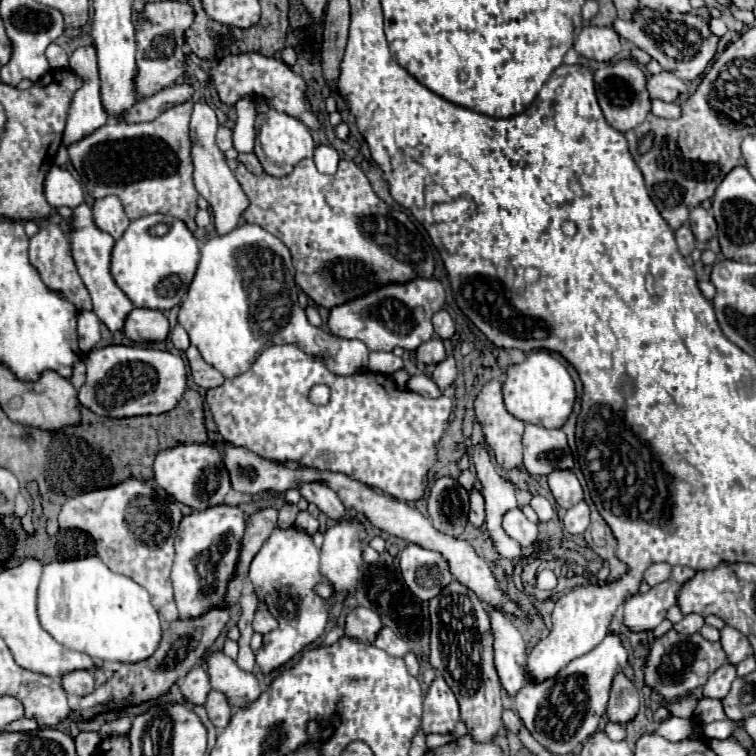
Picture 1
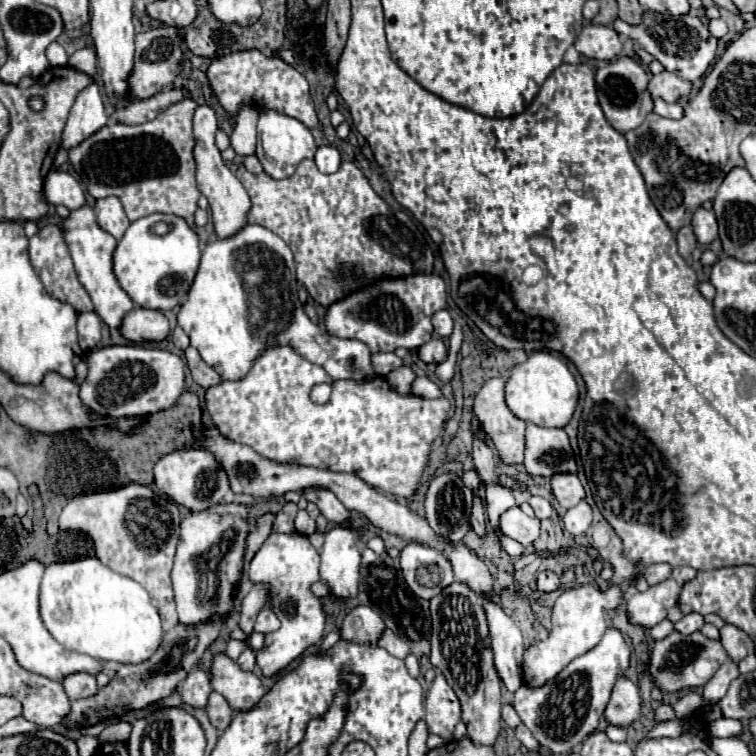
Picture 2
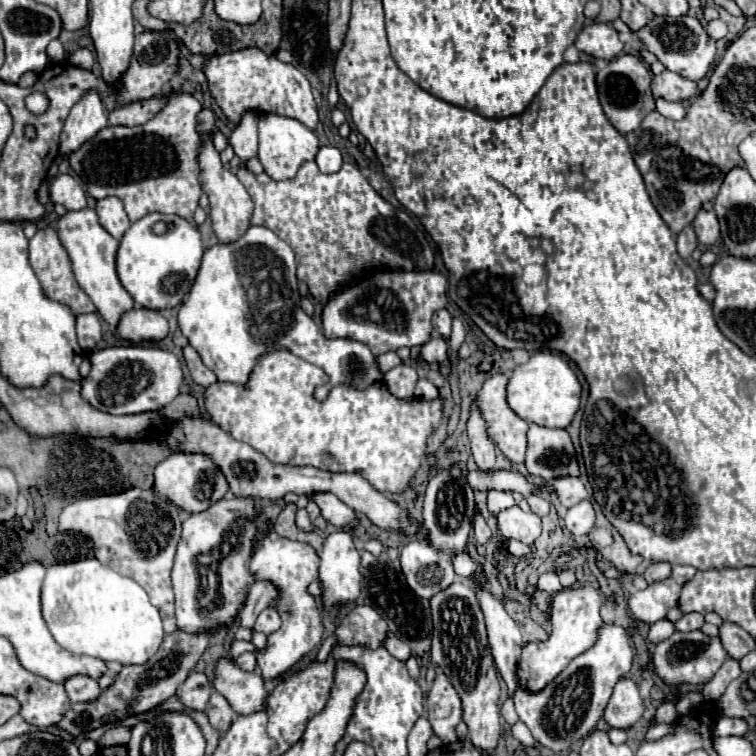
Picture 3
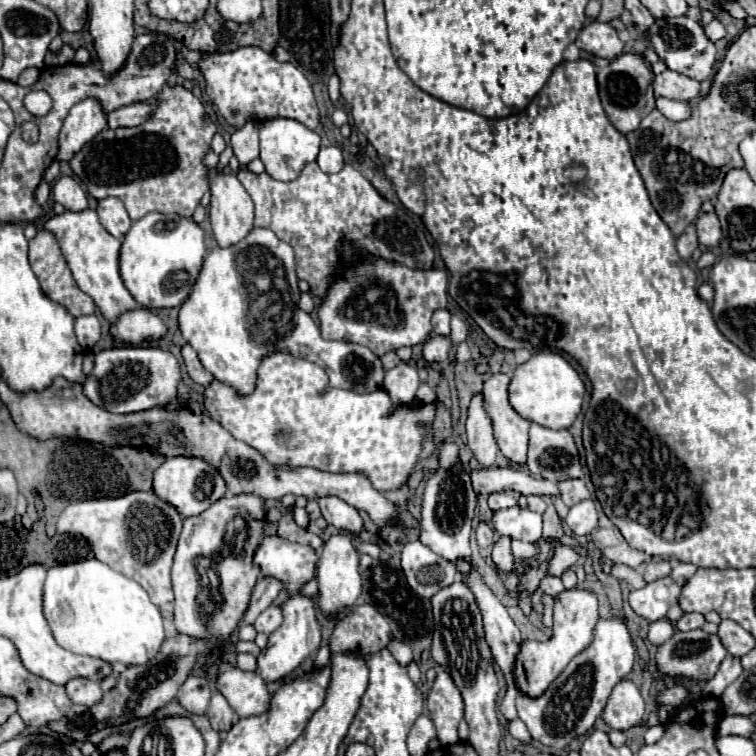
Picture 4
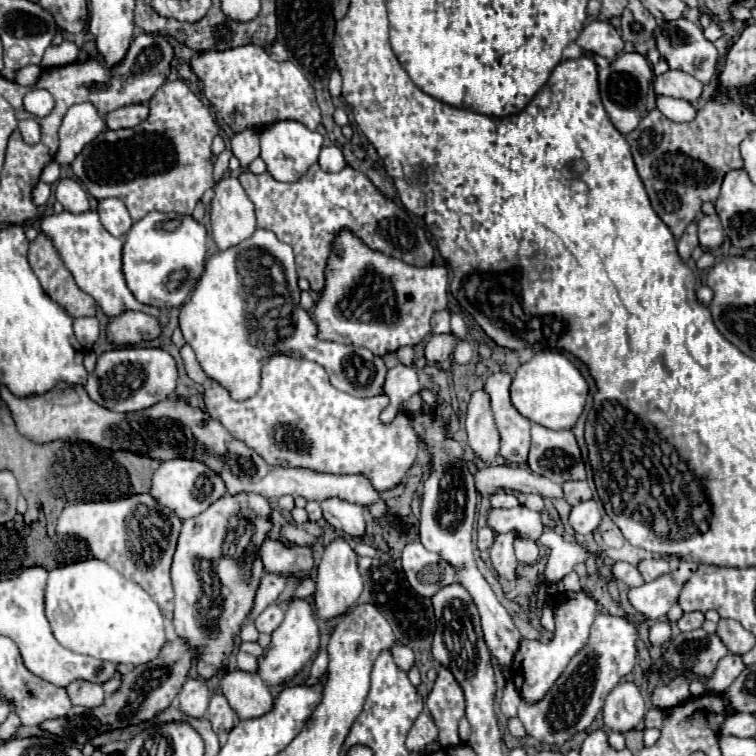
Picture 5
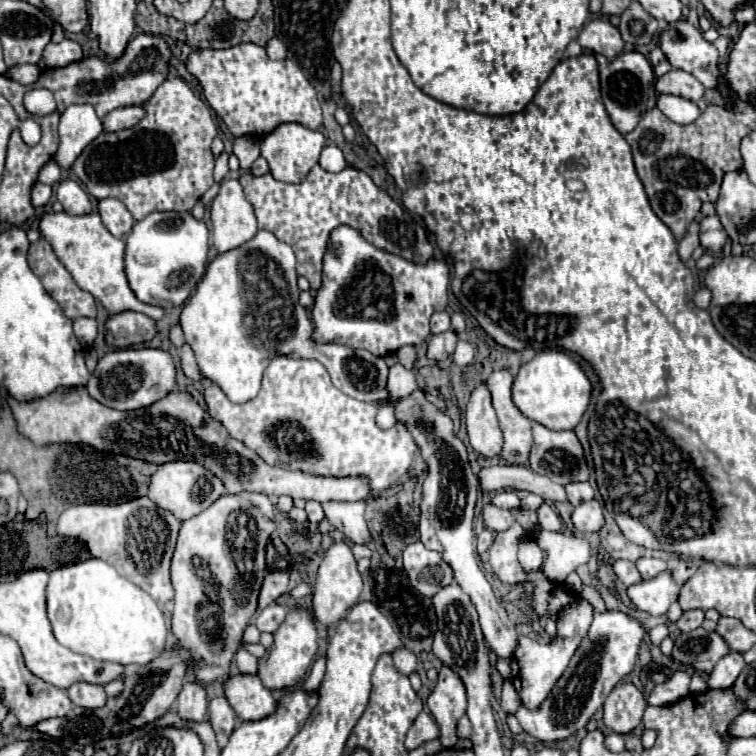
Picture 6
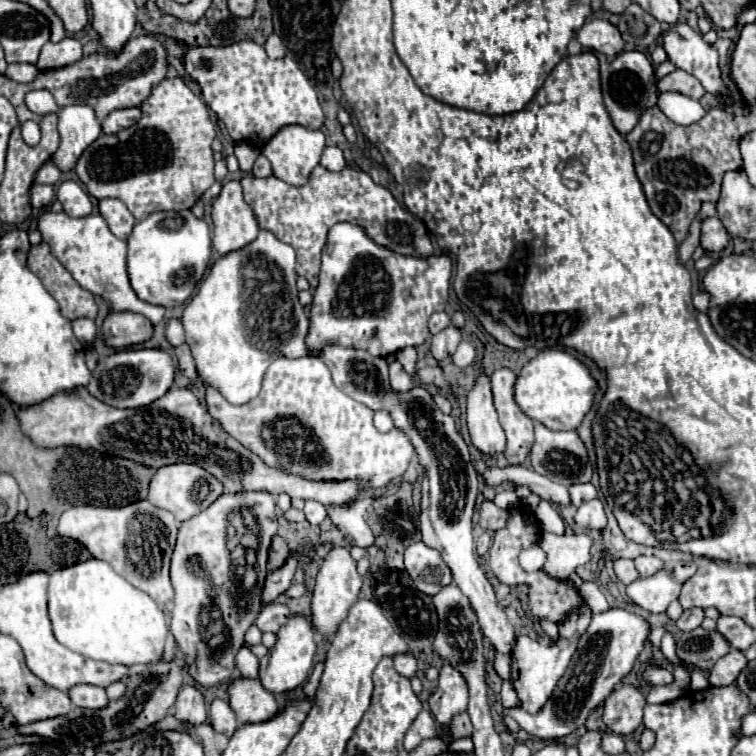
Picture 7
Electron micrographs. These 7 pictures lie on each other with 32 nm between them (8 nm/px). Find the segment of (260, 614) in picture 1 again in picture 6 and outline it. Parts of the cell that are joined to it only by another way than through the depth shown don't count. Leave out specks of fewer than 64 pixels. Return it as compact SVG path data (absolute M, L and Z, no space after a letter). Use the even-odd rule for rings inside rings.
M270 604L270 606L266 606L258 616L256 616L256 620L254 620L254 624L256 624L256 628L260 630L260 632L276 632L276 628L284 622L284 616L286 616L286 608L284 606L280 606L280 604Z

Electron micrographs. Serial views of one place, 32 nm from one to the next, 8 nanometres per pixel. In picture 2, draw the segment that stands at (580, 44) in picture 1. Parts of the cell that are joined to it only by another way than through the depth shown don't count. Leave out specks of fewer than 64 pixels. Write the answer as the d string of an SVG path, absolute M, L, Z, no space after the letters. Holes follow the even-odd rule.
M588 24L582 28L580 36L574 42L574 48L586 58L594 60L612 60L622 50L622 42L612 26L594 26Z

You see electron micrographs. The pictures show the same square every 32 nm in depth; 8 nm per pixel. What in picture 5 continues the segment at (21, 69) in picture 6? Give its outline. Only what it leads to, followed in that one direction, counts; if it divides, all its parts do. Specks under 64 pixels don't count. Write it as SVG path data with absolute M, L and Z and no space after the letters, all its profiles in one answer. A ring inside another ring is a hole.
M26 66L26 68L18 70L16 82L18 82L20 86L34 86L36 80L38 80L38 76L40 76L40 72L42 72L40 66Z

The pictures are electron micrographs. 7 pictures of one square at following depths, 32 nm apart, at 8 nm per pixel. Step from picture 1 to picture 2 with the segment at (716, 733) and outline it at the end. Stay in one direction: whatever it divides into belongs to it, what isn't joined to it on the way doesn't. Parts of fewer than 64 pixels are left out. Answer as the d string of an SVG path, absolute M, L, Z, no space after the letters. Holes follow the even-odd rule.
M720 718L708 724L708 736L716 738L728 738L728 736L738 736L742 732L742 722L740 720L730 720L730 718Z

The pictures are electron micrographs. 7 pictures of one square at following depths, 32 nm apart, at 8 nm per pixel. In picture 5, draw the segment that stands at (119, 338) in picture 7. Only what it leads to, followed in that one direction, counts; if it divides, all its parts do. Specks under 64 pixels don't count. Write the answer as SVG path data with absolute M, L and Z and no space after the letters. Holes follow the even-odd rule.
M124 312L108 324L108 340L112 344L140 344L154 340L162 334L162 324L158 318L146 312Z

